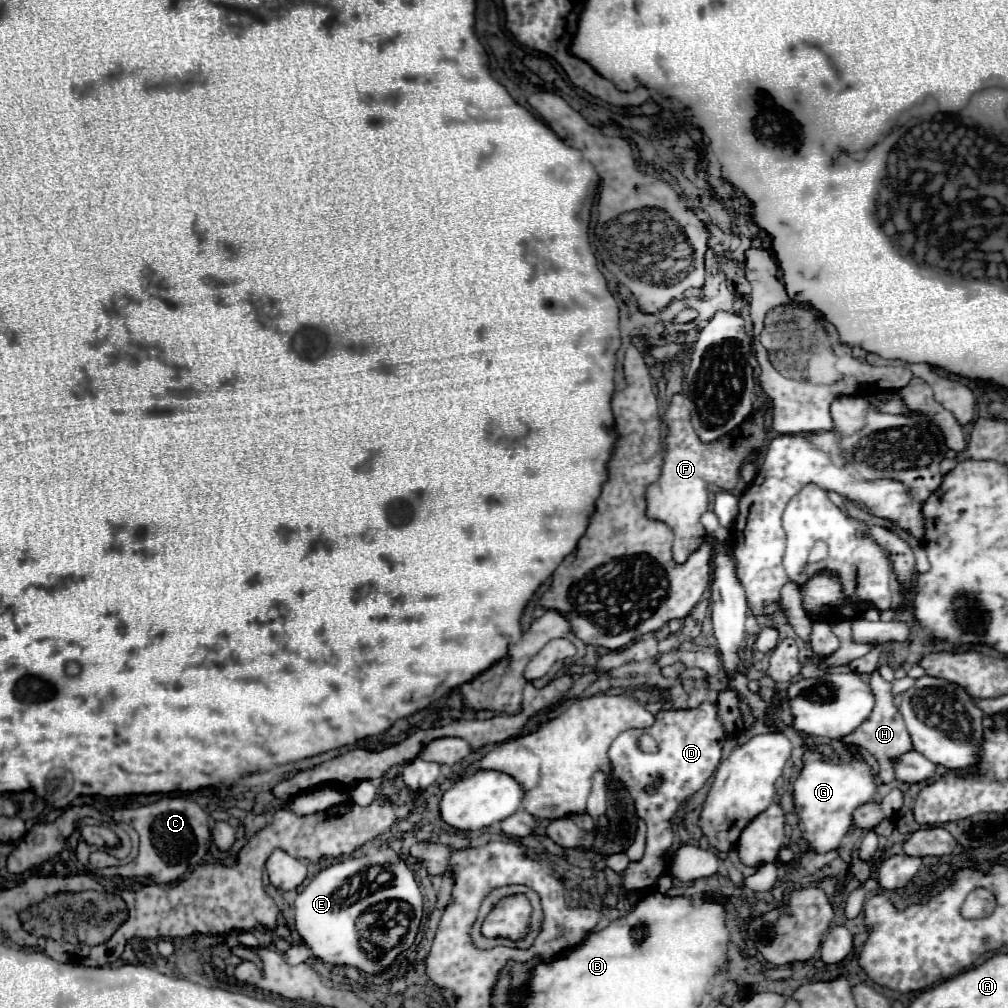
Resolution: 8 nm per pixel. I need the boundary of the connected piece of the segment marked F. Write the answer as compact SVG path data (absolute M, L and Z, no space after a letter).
M673 396L673 400L675 402L671 402L669 410L665 412L667 436L665 436L661 478L647 488L645 498L647 498L647 518L665 522L673 530L675 534L673 560L683 564L705 542L707 532L701 528L699 522L699 516L709 506L705 484L717 484L723 490L733 490L739 482L739 468L743 460L755 450L759 452L765 450L765 426L763 426L763 414L757 412L753 414L753 418L747 418L737 430L733 430L729 440L725 436L715 444L703 444L693 432L687 398Z

